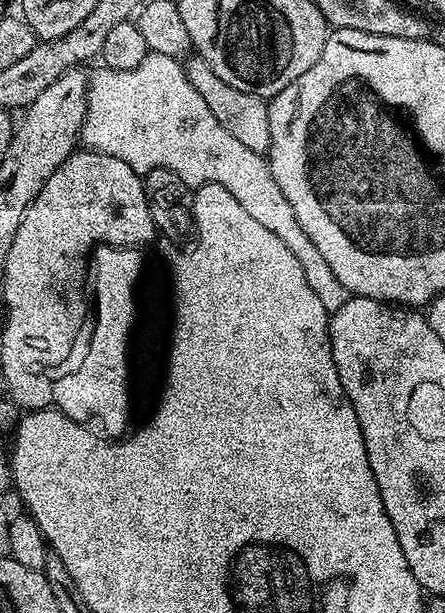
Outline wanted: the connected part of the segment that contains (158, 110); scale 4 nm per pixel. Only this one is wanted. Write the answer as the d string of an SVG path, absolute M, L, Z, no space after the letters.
M149 51L146 59L142 59L136 69L118 71L100 67L96 74L93 72L88 90L88 110L80 129L80 137L83 144L84 141L88 144L85 146L89 150L122 159L126 167L141 175L155 169L165 169L174 171L174 175L178 175L178 179L182 179L182 183L189 187L199 187L206 183L218 183L226 187L226 191L230 191L230 195L234 195L234 199L238 199L238 203L246 207L246 211L256 222L274 231L274 235L278 235L278 239L282 239L282 243L286 243L286 247L294 251L294 259L298 259L298 263L302 263L302 271L306 271L306 283L314 287L314 295L322 299L322 307L326 307L329 314L336 313L338 307L348 301L348 289L338 283L334 271L330 271L330 266L326 264L318 247L310 243L310 235L302 231L302 223L298 223L294 207L290 207L286 195L282 195L282 187L274 183L267 160L261 154L250 151L250 147L245 147L239 139L234 139L234 135L230 135L230 131L226 131L226 127L218 123L218 118L210 112L210 107L206 107L202 95L198 95L198 91L194 91L194 87L190 85L190 79L177 58Z

